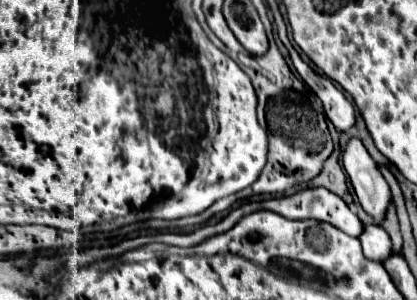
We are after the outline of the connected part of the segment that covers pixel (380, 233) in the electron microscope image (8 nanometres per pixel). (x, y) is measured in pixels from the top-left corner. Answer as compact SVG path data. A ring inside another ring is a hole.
M365 226L365 232L361 234L361 246L365 258L373 262L385 262L393 254L393 244L389 234L381 226Z

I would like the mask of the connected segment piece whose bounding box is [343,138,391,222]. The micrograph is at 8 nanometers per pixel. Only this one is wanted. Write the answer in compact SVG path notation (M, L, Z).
M351 138L347 144L343 152L343 168L363 210L375 222L381 222L387 216L387 208L391 204L391 190L379 172L379 166L359 138Z

